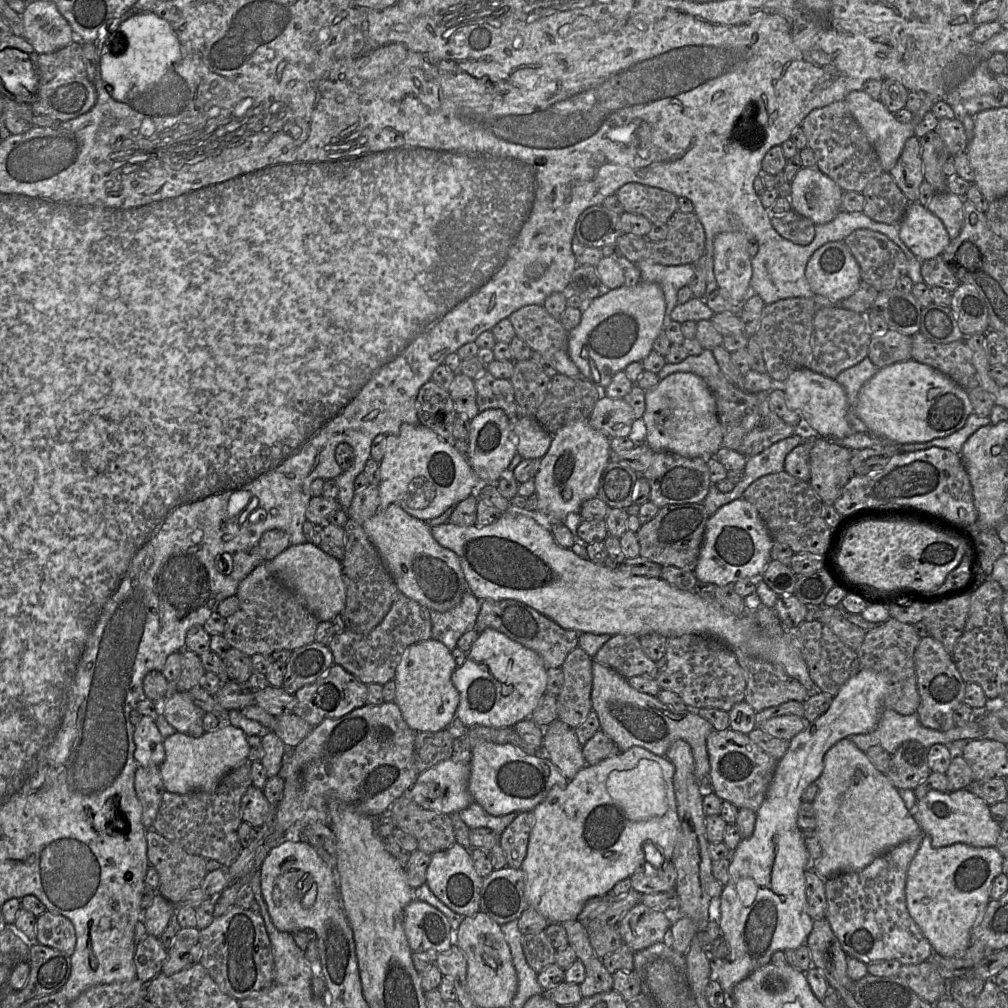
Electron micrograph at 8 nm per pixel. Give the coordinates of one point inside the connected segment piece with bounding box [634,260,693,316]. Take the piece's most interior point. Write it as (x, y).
(670, 278)

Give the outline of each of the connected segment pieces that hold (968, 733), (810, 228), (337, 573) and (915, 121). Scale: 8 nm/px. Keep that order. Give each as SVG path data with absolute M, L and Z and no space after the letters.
M883 709L879 722L872 732L865 734L854 734L849 736L849 738L860 750L865 753L870 747L879 745L891 755L902 743L909 740L917 741L928 749L934 744L950 744L957 740L980 739L983 738L983 731L979 725L979 719L982 717L983 710L984 709L973 709L972 718L970 718L969 722L963 727L954 726L948 731L938 731L924 727L920 723L916 713L902 715L892 709Z
M791 210L785 214L771 215L771 225L783 238L800 246L810 244L815 237L815 224Z
M311 542L290 545L268 563L268 569L291 590L303 605L320 621L331 621L341 613L346 603L346 586L340 560Z
M862 90L852 91L843 99L851 114L863 129L868 141L876 151L884 172L890 172L890 170L896 165L905 142L910 137L915 136L915 127L922 121L925 114L931 111L933 105L936 102L941 101L940 97L928 93L921 96L923 96L922 105L913 115L913 118L909 123L901 123L897 121L894 114L888 111L879 100L872 99Z

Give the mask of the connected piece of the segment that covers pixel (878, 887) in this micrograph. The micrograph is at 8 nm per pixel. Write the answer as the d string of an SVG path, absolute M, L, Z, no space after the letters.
M925 833L900 843L877 857L864 869L834 875L825 880L826 919L842 949L865 964L877 960L898 960L902 965L917 965L934 953L906 908L907 870Z

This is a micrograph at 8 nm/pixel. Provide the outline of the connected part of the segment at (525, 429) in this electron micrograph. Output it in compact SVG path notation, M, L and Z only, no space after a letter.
M524 416L511 422L517 438L517 453L523 459L542 459L552 443L553 435L545 431L534 417Z

